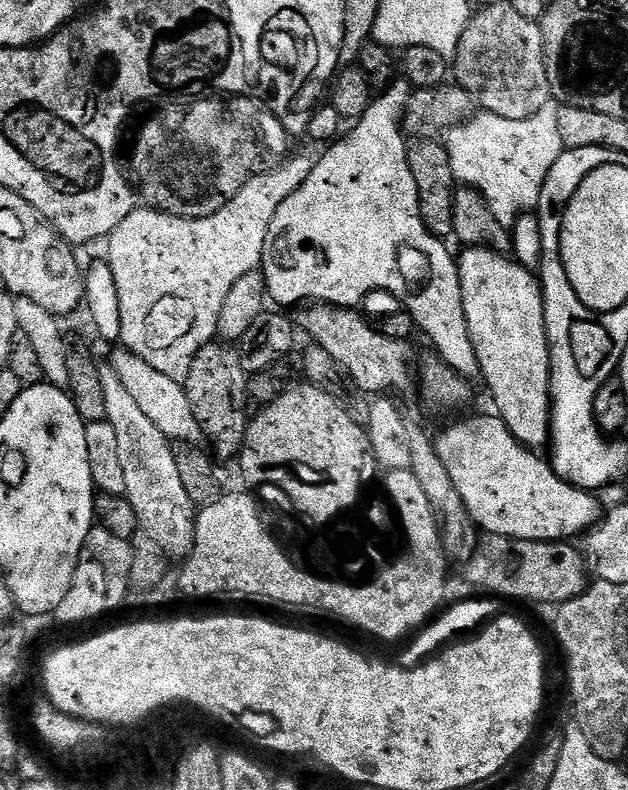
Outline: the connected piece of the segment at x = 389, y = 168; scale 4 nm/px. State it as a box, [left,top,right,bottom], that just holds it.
[268,78,481,382]

